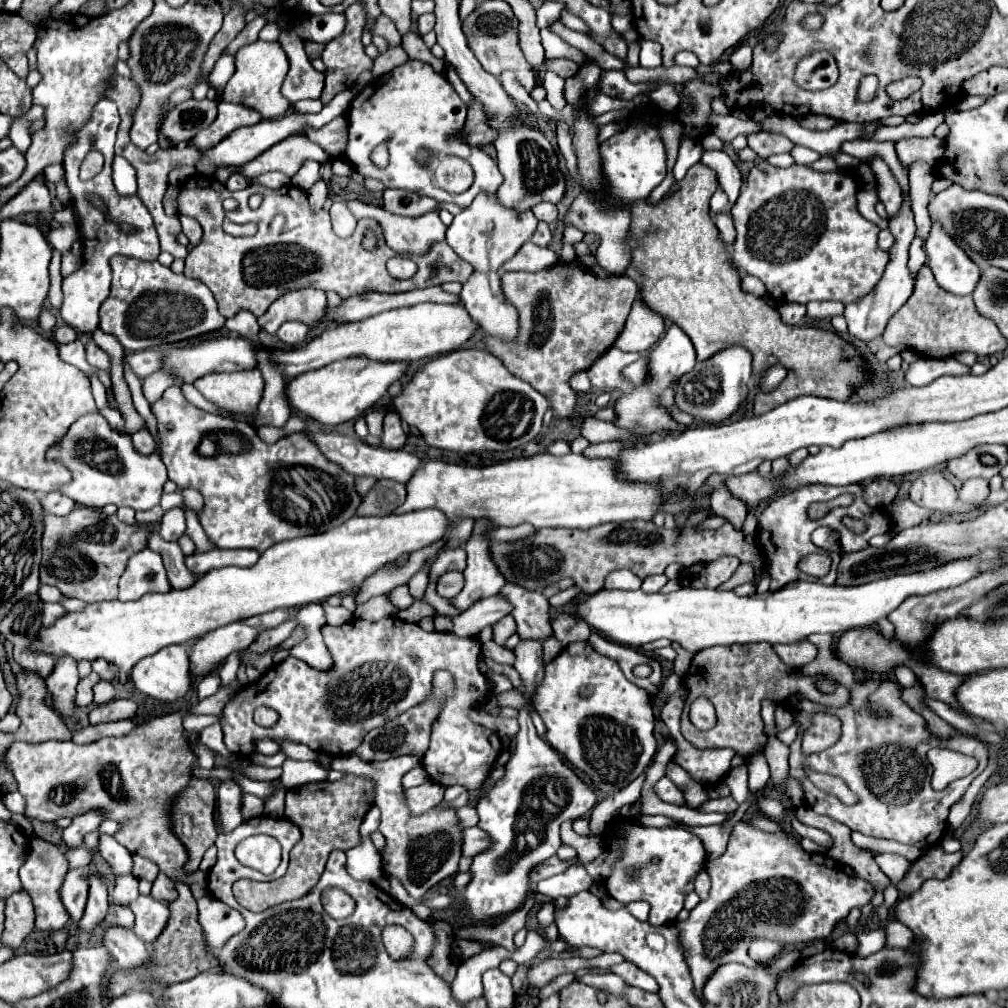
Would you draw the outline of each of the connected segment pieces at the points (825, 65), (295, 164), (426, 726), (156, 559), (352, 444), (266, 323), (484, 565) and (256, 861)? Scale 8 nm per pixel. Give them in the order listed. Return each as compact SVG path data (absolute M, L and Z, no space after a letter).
M814 51L808 53L806 59L800 59L794 71L794 81L800 89L806 91L822 91L832 87L838 79L838 67L830 53Z
M290 135L282 139L280 143L272 145L268 151L264 151L264 155L256 157L252 163L246 163L240 169L246 177L256 177L268 171L280 171L292 177L306 159L314 159L318 163L333 163L334 161L328 153L310 139L302 135Z
M438 671L434 673L434 681L432 681L432 693L428 695L426 701L418 703L416 707L408 709L406 713L398 715L396 719L388 721L384 727L372 729L364 741L360 743L360 747L354 749L354 753L362 759L390 759L396 755L404 755L404 753L416 753L422 755L428 749L430 743L430 731L432 731L432 723L434 719L440 715L446 699L452 697L452 693L456 691L456 681L448 671Z
M144 549L134 553L128 559L126 571L120 579L120 601L134 601L148 591L170 591L170 583L166 579L164 563L160 553Z
M308 431L308 439L312 439L312 443L320 449L320 453L330 461L336 463L342 471L354 475L354 477L376 477L376 479L392 479L392 481L400 481L406 483L412 477L412 471L416 471L416 467L420 467L420 459L406 453L406 451L390 451L390 449L382 449L382 447L372 447L364 441L360 441L358 437L344 437L344 435L328 435L328 433L314 433Z
M312 287L288 291L268 307L268 311L258 319L258 323L268 333L276 333L278 327L286 321L304 321L312 329L324 317L324 307L326 307L324 291Z
M480 521L474 525L472 537L466 543L468 565L464 569L466 585L464 589L452 599L452 603L460 609L468 609L478 599L486 599L498 595L504 587L504 577L496 571L492 559L488 559L488 541L484 539L484 531L492 525L488 521Z
M266 835L246 838L236 846L234 853L241 864L265 875L272 874L281 861L280 844Z

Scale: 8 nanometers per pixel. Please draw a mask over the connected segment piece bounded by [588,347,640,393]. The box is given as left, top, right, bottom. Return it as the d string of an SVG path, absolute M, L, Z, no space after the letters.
M610 347L590 369L588 369L588 377L590 383L598 389L606 389L606 387L614 387L620 389L624 393L632 391L632 383L626 381L622 377L622 367L634 363L636 359L640 359L638 353L626 353L620 351L618 347Z

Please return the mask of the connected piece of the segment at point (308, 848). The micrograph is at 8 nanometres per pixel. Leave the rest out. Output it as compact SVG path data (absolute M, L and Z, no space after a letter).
M344 775L340 781L324 781L324 783L308 783L296 789L286 791L286 811L284 815L296 823L302 831L302 839L292 847L290 851L290 865L286 875L280 879L258 883L258 881L236 881L232 890L238 903L250 911L264 911L272 905L294 901L304 895L308 895L326 865L328 855L334 849L352 849L360 841L358 827L366 815L366 811L372 807L374 795L372 795L372 783L368 779L360 779L354 775Z

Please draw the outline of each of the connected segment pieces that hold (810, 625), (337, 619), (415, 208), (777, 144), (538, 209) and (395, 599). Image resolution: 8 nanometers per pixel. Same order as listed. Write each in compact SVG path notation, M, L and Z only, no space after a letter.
M984 551L980 559L956 561L928 573L914 575L894 575L888 579L872 581L860 587L838 587L796 581L778 591L756 593L748 597L738 597L734 591L718 589L688 589L682 587L674 593L644 593L638 591L618 591L600 589L588 595L574 609L574 617L586 621L590 629L602 637L626 645L642 647L656 639L668 639L680 643L686 651L696 653L716 645L734 643L796 643L812 633L844 633L860 627L876 627L880 617L886 617L910 595L928 595L938 589L948 589L960 585L974 575L978 575L978 561L994 559L996 551Z
M327 602L321 603L324 608L327 624L331 626L340 626L352 620L354 614L342 606L333 607Z
M386 189L384 191L384 209L390 213L398 215L408 215L408 217L420 217L428 211L438 209L438 203L428 197L420 197L410 191L400 191L400 189Z
M760 131L754 135L748 135L748 147L754 149L762 159L766 159L766 157L776 155L776 153L790 153L794 143L780 133Z
M538 203L532 207L532 213L536 215L538 221L546 221L546 223L556 221L556 217L558 217L558 209L554 203Z
M401 585L394 588L389 593L389 599L399 610L407 609L415 602L415 599L413 599L413 597L408 593L407 585Z

